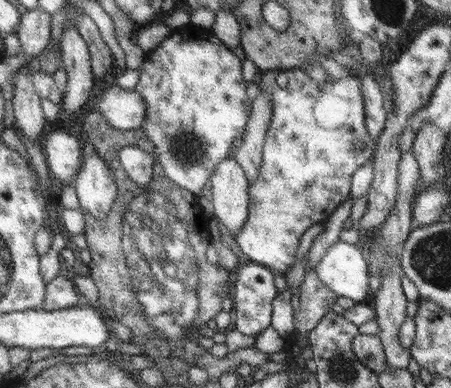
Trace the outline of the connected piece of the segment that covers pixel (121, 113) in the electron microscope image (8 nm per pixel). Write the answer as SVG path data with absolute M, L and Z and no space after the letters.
M114 83L96 95L95 108L108 123L119 130L142 128L146 119L145 99L136 90L127 90Z

